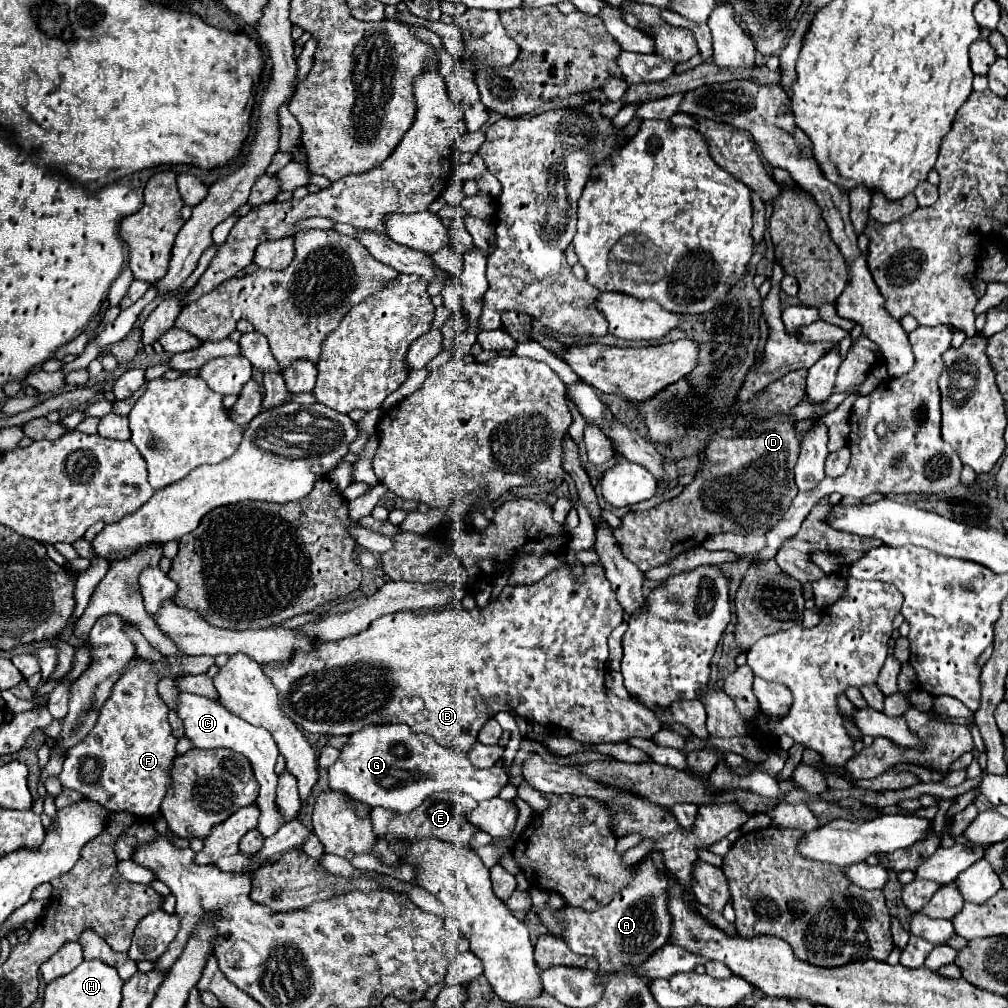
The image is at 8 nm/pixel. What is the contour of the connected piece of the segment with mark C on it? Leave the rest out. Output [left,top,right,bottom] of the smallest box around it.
[178,693,284,837]

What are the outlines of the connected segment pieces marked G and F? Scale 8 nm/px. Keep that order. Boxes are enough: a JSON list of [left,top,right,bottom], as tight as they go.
[[328,725,508,813],[58,661,178,817]]

